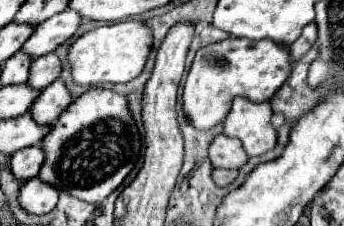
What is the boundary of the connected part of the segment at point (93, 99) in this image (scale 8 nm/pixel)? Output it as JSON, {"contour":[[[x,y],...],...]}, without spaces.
{"contour":[[[92,87],[78,99],[74,99],[68,105],[68,109],[62,111],[58,121],[50,127],[48,135],[42,139],[40,149],[44,151],[44,163],[38,173],[40,181],[56,187],[58,191],[68,191],[72,197],[82,199],[86,203],[102,203],[134,169],[140,155],[140,133],[134,119],[128,113],[126,97],[108,89]]]}

